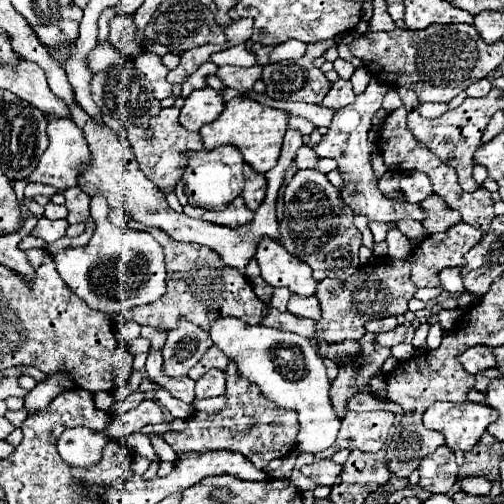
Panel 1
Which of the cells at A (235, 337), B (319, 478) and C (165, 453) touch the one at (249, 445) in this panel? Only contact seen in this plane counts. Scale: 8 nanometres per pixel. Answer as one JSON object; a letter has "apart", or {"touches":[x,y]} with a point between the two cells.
{"A":{"touches":[271,401]},"B":"apart","C":{"touches":[169,445]}}

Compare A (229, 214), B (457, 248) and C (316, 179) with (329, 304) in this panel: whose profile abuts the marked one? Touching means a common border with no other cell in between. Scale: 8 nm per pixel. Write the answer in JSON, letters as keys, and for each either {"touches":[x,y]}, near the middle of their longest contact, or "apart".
{"A":"apart","B":{"touches":[412,282]},"C":{"touches":[338,278]}}

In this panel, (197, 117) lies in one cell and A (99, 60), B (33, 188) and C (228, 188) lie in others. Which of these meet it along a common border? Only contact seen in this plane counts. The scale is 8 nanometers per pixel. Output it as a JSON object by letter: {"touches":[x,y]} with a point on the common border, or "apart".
{"A":"apart","B":"apart","C":"apart"}

